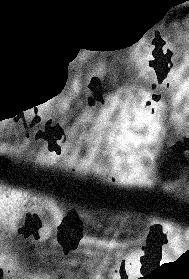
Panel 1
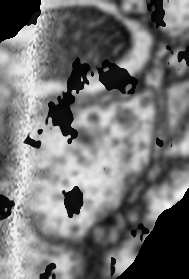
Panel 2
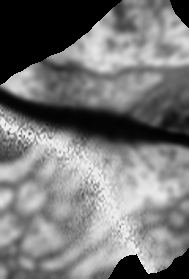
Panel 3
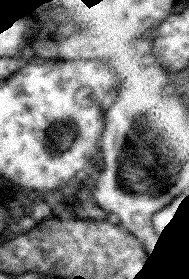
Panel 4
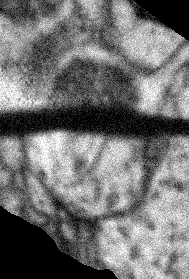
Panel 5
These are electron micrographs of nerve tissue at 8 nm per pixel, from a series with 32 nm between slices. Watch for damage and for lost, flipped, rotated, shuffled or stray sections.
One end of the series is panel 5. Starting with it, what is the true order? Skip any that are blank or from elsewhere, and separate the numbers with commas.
5, 4, 1, 2, 3

